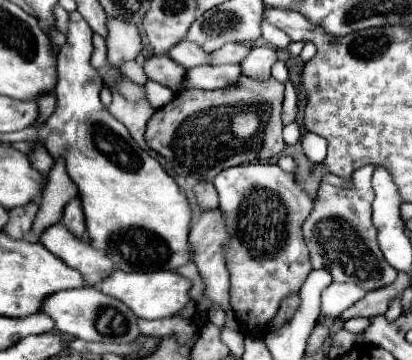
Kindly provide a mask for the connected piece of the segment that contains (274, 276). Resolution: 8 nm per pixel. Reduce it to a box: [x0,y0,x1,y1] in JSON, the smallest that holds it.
[213,163,313,331]

